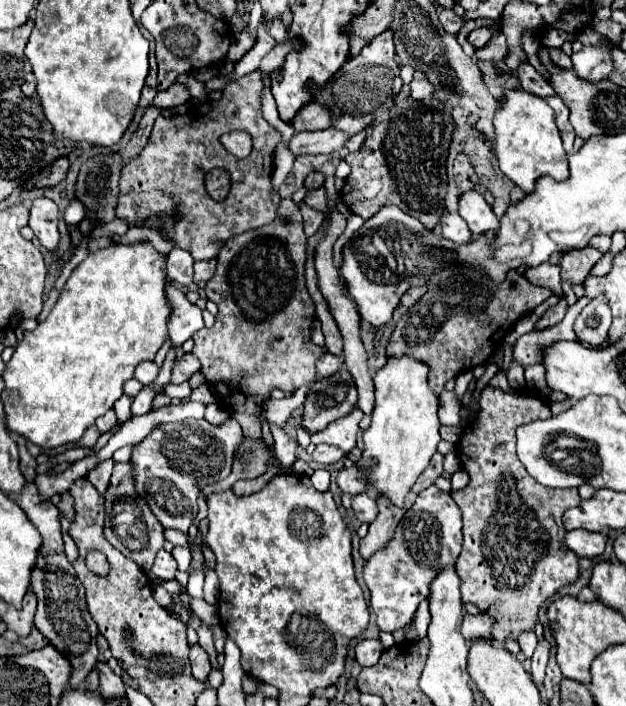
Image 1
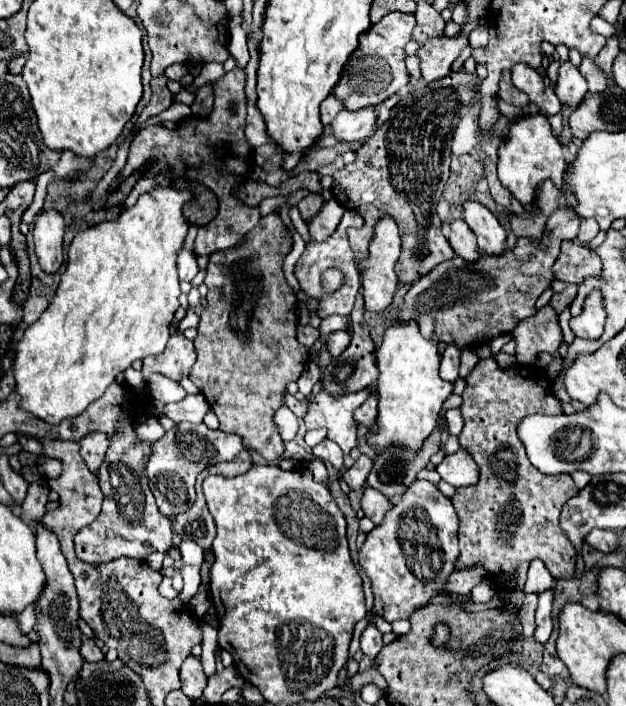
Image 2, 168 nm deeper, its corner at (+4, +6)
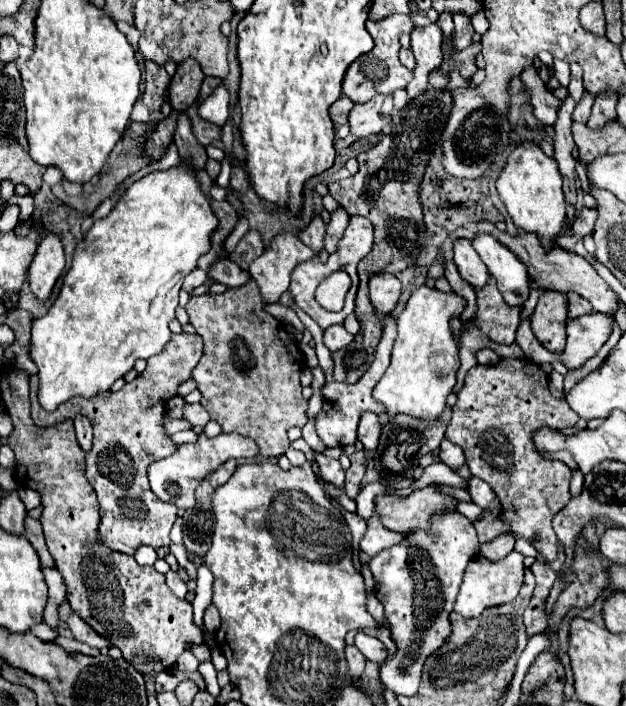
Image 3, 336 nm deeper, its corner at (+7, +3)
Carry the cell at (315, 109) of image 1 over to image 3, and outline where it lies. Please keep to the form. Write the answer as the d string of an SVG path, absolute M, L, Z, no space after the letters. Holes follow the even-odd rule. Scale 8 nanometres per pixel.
M340 96L332 106L330 106L330 118L332 118L332 122L334 122L334 126L342 126L342 124L346 124L346 116L348 116L348 112L352 110L352 102L346 98L346 96Z

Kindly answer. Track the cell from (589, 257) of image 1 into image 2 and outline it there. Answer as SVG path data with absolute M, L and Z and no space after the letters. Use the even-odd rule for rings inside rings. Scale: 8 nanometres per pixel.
M563 241L553 265L553 275L559 281L581 285L587 277L601 275L601 261L595 251L583 247L579 241Z

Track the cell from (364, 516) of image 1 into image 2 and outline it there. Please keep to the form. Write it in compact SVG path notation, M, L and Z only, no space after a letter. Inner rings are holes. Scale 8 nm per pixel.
M367 487L365 493L363 493L363 499L361 499L361 509L365 511L365 515L375 523L375 525L381 525L385 513L393 507L391 499L385 497L381 491L373 489L373 487Z

